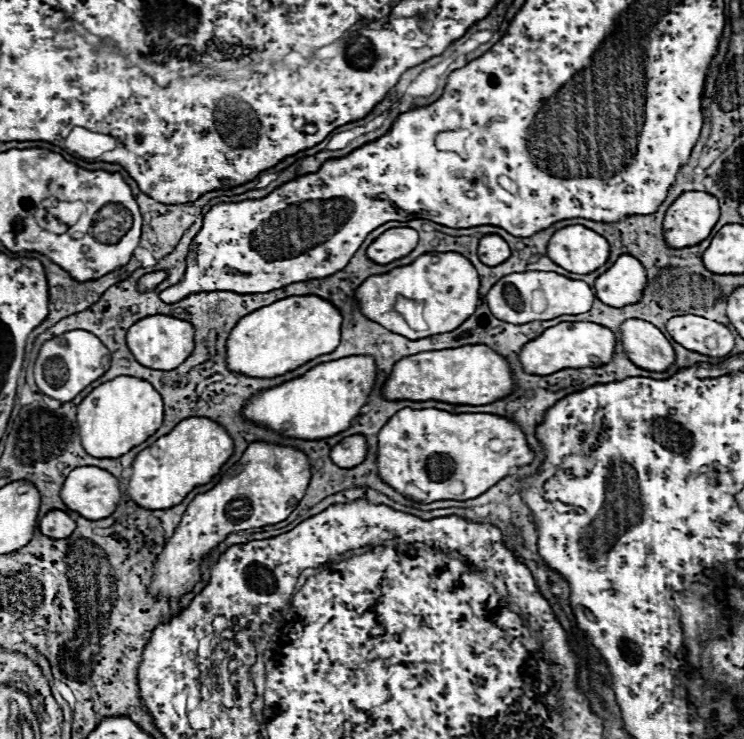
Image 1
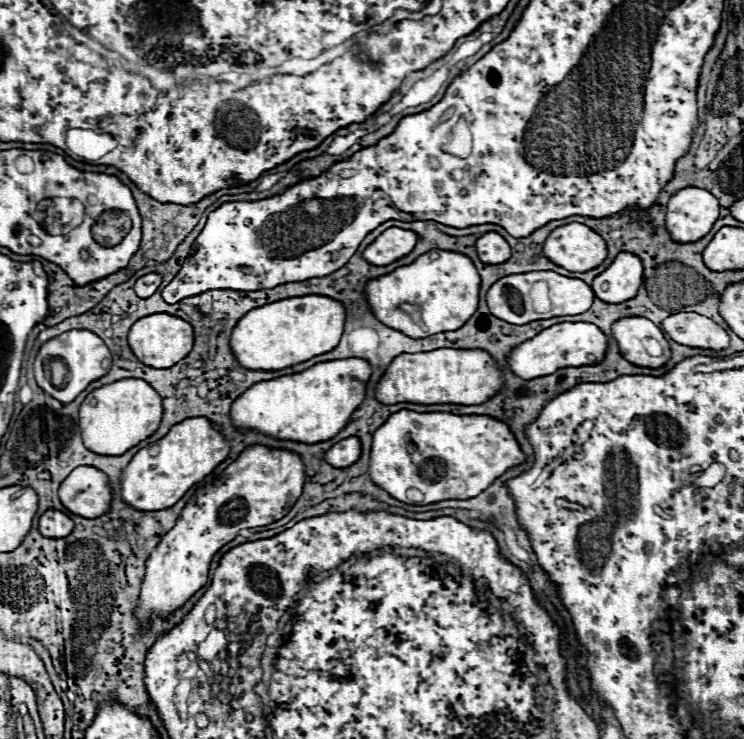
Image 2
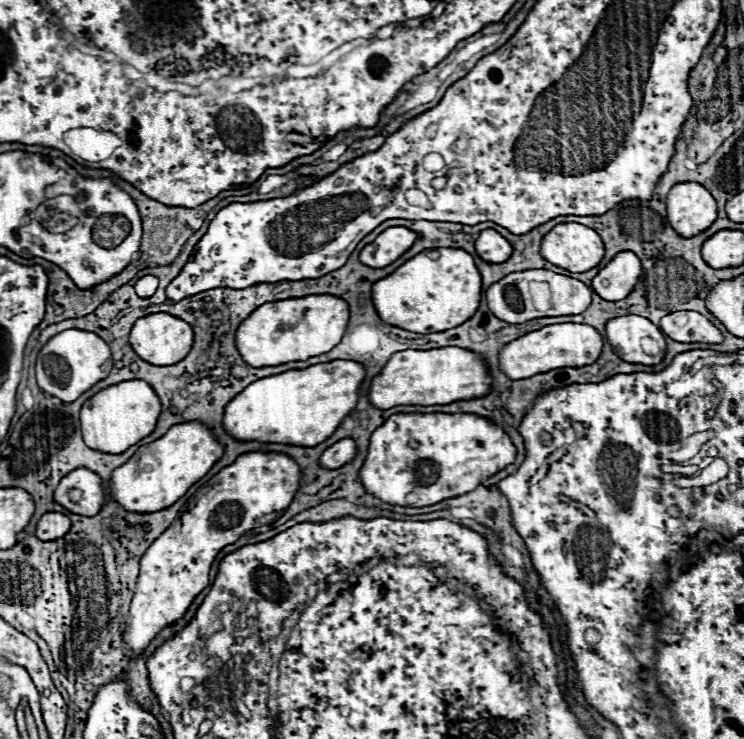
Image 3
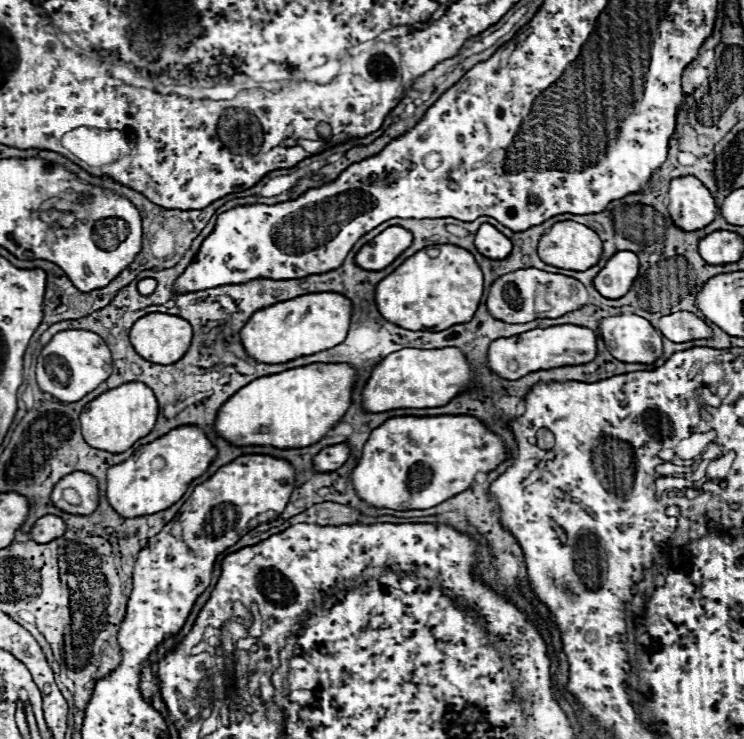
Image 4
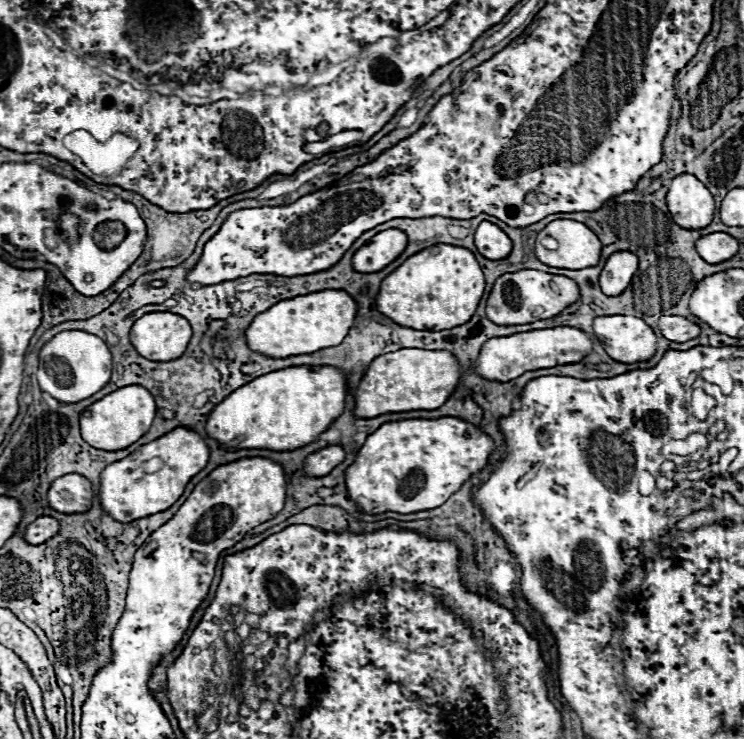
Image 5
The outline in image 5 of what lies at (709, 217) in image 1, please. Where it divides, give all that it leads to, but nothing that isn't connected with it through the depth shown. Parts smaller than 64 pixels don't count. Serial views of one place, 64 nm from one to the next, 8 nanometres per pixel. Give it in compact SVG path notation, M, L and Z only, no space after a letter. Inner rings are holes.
M692 174L676 176L666 194L674 222L686 230L706 228L714 218L714 198L708 188Z

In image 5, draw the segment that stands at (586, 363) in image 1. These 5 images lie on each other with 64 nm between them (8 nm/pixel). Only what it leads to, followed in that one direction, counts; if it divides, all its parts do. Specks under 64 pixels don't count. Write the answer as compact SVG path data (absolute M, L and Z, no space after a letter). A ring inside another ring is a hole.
M556 326L556 328L542 328L520 332L512 336L490 338L478 358L478 374L488 380L508 382L520 378L524 372L554 368L562 364L576 364L592 352L592 340L586 332L572 328L572 326Z

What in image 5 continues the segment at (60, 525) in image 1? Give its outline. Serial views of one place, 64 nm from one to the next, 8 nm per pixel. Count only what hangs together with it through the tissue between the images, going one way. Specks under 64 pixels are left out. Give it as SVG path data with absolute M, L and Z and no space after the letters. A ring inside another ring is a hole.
M40 516L26 528L24 538L30 544L44 544L44 540L50 540L52 536L56 536L56 532L60 532L60 522L52 516Z

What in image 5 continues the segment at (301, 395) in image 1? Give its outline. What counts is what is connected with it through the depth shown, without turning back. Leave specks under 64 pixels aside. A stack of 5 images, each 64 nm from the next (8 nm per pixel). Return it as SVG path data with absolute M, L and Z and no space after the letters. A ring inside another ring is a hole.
M294 366L264 374L226 396L210 414L206 432L228 450L268 448L276 452L312 444L342 414L346 376L332 366Z

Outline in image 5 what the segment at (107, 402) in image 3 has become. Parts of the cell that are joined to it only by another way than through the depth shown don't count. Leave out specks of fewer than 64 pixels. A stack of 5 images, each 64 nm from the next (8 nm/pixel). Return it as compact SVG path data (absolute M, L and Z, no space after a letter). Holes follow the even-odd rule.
M138 384L124 386L96 400L88 408L84 408L84 412L80 414L82 438L100 450L108 450L108 452L124 450L130 444L134 444L140 436L144 436L144 432L148 432L148 428L152 426L154 414L156 414L154 396L144 386L138 386Z

